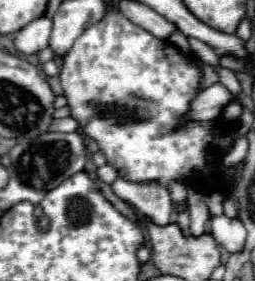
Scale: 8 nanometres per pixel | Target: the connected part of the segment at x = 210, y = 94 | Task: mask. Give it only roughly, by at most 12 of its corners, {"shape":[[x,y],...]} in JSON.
{"shape":[[221,84],[205,88],[185,120],[215,120],[235,96]]}

